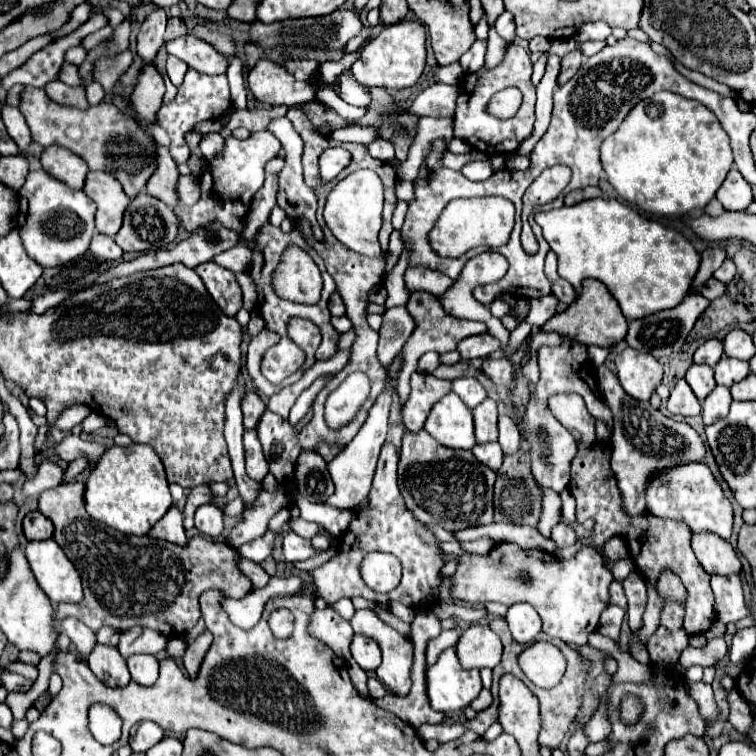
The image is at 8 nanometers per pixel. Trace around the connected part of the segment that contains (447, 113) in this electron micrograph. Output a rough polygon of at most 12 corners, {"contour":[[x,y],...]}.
{"contour":[[436,83],[424,89],[410,113],[452,117],[458,89]]}

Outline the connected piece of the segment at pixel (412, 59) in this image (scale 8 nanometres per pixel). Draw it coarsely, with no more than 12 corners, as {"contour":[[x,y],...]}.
{"contour":[[415,20],[368,41],[352,75],[366,87],[412,87],[426,65]]}

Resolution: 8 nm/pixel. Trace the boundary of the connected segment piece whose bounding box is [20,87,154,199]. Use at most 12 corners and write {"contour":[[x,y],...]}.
{"contour":[[26,87],[42,147],[112,173],[134,199],[154,173],[150,137],[112,103],[88,109]]}

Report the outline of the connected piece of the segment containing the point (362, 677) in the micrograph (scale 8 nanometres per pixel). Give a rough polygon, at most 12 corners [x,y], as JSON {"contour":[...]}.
{"contour":[[354,659],[348,661],[350,679],[362,695],[366,689],[366,671]]}

